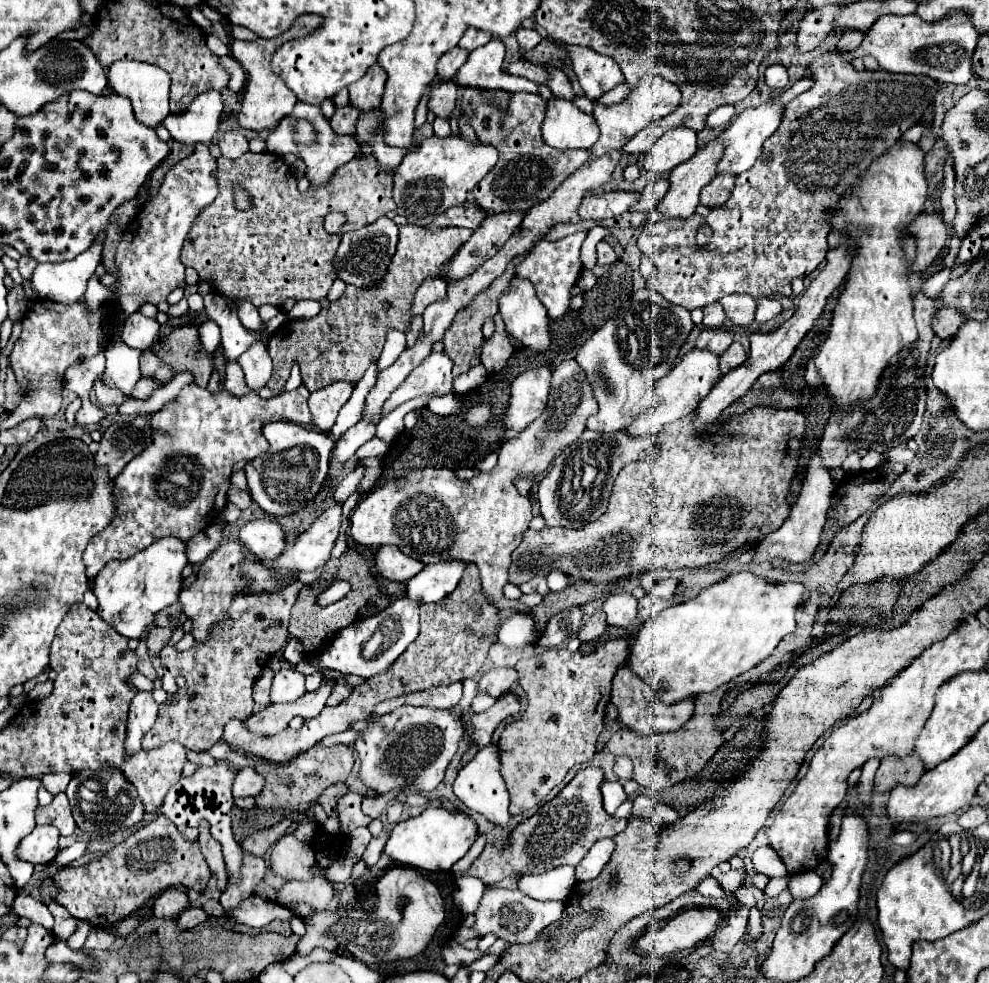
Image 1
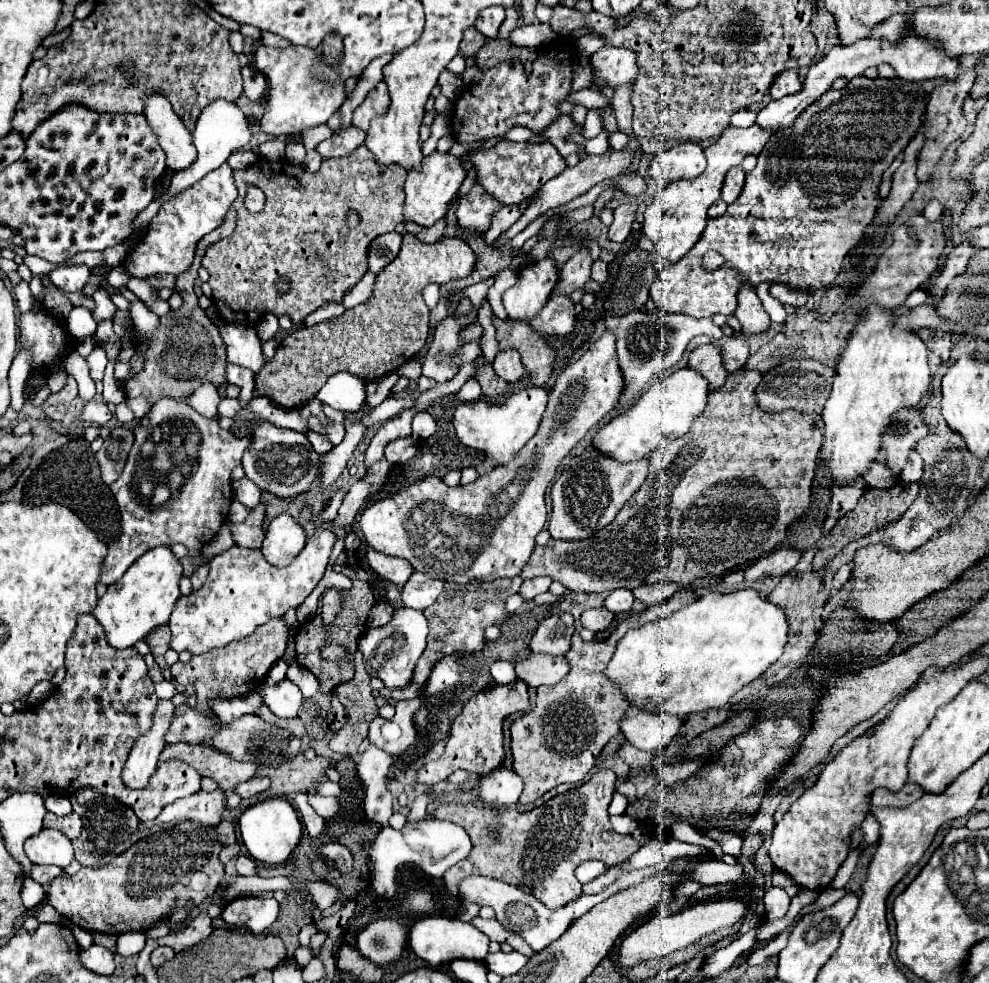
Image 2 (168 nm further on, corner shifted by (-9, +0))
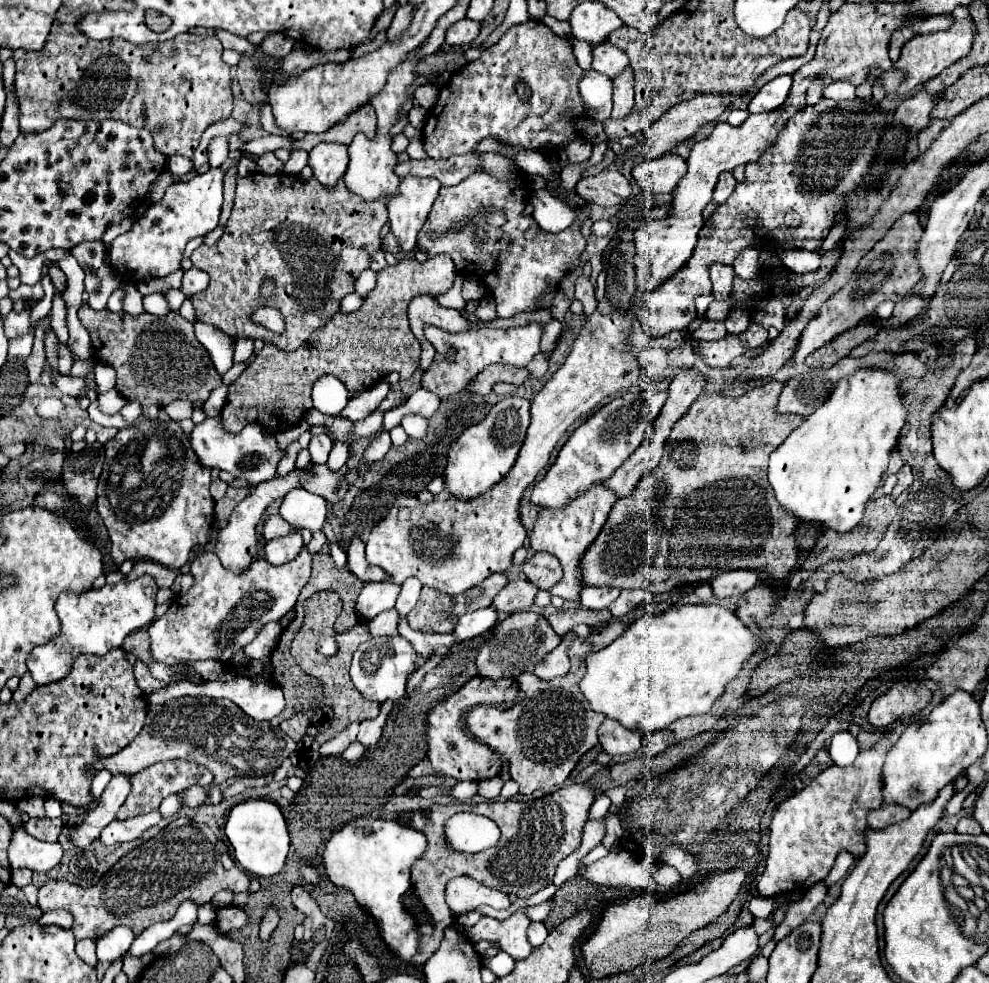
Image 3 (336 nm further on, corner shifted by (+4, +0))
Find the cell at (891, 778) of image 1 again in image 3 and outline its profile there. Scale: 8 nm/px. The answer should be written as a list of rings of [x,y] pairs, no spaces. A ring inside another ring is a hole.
[[[881,805],[875,811],[869,811],[869,827],[871,829],[885,829],[889,825],[893,825],[895,821],[905,821],[911,815],[911,811],[907,807],[901,805]]]

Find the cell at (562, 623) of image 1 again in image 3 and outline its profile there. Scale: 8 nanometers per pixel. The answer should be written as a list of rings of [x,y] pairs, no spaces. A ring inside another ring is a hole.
[[[513,613],[507,619],[499,621],[491,633],[493,637],[477,647],[475,665],[481,677],[489,677],[493,681],[505,677],[517,679],[521,673],[533,671],[533,667],[541,663],[541,659],[545,659],[545,655],[561,643],[561,637],[549,627],[547,619],[539,613]]]

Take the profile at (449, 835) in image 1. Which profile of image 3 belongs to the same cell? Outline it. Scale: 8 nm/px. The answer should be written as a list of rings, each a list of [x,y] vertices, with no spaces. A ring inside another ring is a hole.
[[[359,817],[333,833],[323,851],[325,877],[335,887],[353,893],[357,903],[379,921],[381,935],[389,949],[405,961],[411,961],[411,957],[417,955],[421,933],[417,931],[415,921],[403,911],[401,895],[411,887],[409,869],[425,849],[427,837],[421,831],[403,827],[395,821]]]

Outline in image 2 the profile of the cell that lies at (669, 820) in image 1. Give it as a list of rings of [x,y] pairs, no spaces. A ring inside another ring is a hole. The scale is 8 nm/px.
[[[710,828],[701,831],[701,833],[720,844],[725,854],[732,855],[736,858],[740,855],[743,839],[734,833],[718,828]]]

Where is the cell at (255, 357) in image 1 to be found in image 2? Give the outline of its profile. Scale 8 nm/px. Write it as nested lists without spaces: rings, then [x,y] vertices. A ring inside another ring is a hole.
[[[226,325],[224,329],[220,329],[220,335],[226,343],[228,361],[234,361],[236,365],[250,369],[254,375],[262,371],[262,367],[268,363],[268,359],[262,353],[262,343],[254,327]]]

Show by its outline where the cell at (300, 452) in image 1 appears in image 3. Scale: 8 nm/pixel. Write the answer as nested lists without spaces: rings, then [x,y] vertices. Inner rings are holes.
[[[217,415],[215,419],[205,419],[203,423],[195,425],[193,431],[189,433],[189,441],[197,459],[201,459],[201,465],[209,469],[229,471],[233,477],[243,477],[255,483],[275,479],[275,467],[283,457],[283,451],[277,449],[275,437],[263,433],[259,425],[249,423],[239,435],[229,435],[221,425],[221,415]]]

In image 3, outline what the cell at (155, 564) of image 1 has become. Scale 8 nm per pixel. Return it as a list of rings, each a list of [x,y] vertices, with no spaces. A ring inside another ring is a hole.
[[[143,575],[131,583],[121,581],[117,585],[103,585],[101,589],[89,589],[85,593],[61,593],[55,611],[61,621],[61,631],[51,639],[51,643],[45,643],[41,647],[35,647],[29,653],[27,669],[37,685],[49,685],[65,677],[65,673],[71,671],[73,659],[79,655],[105,655],[111,649],[121,647],[123,639],[149,625],[153,621],[153,609],[155,609],[155,593],[157,585],[149,575]]]

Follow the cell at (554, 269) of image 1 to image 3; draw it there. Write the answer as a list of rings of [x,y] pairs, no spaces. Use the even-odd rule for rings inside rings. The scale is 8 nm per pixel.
[[[529,323],[525,327],[511,327],[511,329],[491,329],[491,327],[471,327],[461,333],[447,333],[439,327],[427,325],[425,327],[427,341],[435,347],[435,359],[431,367],[421,375],[421,387],[435,393],[439,399],[447,399],[463,391],[463,387],[487,365],[501,363],[513,367],[527,367],[529,361],[539,353],[541,341],[541,325]]]

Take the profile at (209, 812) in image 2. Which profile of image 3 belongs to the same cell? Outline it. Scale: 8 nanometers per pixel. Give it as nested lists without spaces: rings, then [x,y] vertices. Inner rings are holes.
[[[158,809],[153,811],[153,813],[139,815],[139,817],[133,817],[133,819],[125,819],[125,821],[115,819],[113,823],[109,823],[109,825],[101,831],[99,841],[101,841],[105,847],[109,847],[109,845],[121,845],[121,843],[125,843],[125,841],[133,841],[133,839],[137,839],[143,831],[147,831],[150,827],[157,825],[161,819]]]

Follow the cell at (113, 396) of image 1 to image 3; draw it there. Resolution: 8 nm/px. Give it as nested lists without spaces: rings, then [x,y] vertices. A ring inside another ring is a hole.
[[[129,401],[129,403],[121,409],[121,415],[123,415],[129,423],[133,423],[141,413],[143,413],[143,411],[141,411],[141,405],[139,405],[137,401]]]

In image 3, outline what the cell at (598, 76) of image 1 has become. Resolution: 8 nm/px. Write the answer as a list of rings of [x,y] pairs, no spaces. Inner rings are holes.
[[[605,41],[593,49],[593,69],[611,79],[617,77],[627,65],[629,65],[627,55],[621,49],[617,49],[615,45],[611,45],[609,41]]]

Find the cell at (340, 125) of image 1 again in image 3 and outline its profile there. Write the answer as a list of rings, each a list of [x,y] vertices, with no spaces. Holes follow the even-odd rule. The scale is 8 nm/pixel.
[[[319,143],[309,153],[309,167],[325,189],[333,189],[337,185],[337,181],[345,175],[347,163],[347,147],[339,143]]]

